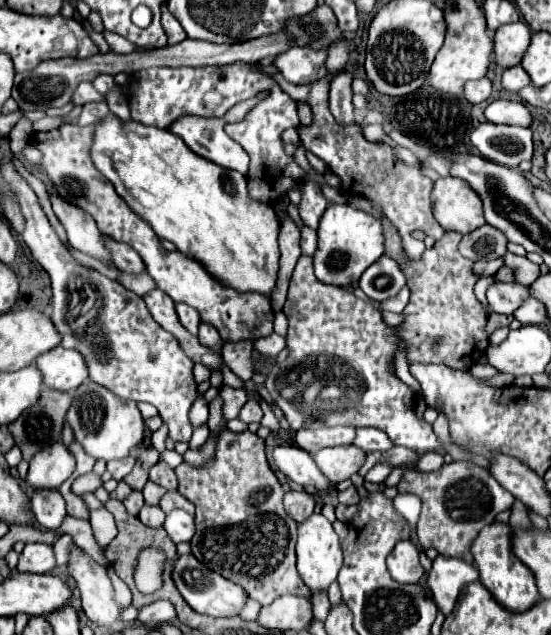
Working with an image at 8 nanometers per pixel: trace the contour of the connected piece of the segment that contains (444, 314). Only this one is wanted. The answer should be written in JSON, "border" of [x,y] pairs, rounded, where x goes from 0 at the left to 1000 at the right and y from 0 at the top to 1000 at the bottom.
{"border":[[[637,310],[633,323],[691,348],[699,402],[717,408],[739,436],[746,471],[728,493],[731,509],[717,515],[717,528],[724,528],[721,550],[735,553],[739,572],[804,572],[829,581],[851,581],[858,572],[866,572],[887,546],[887,528],[880,521],[884,487],[858,461],[858,449],[869,439],[869,433],[858,427],[858,411],[844,408],[829,392],[837,367],[811,364],[797,380],[789,380],[786,389],[768,395],[764,408],[746,408],[728,386],[724,364],[706,345],[681,332],[662,310]]]}

